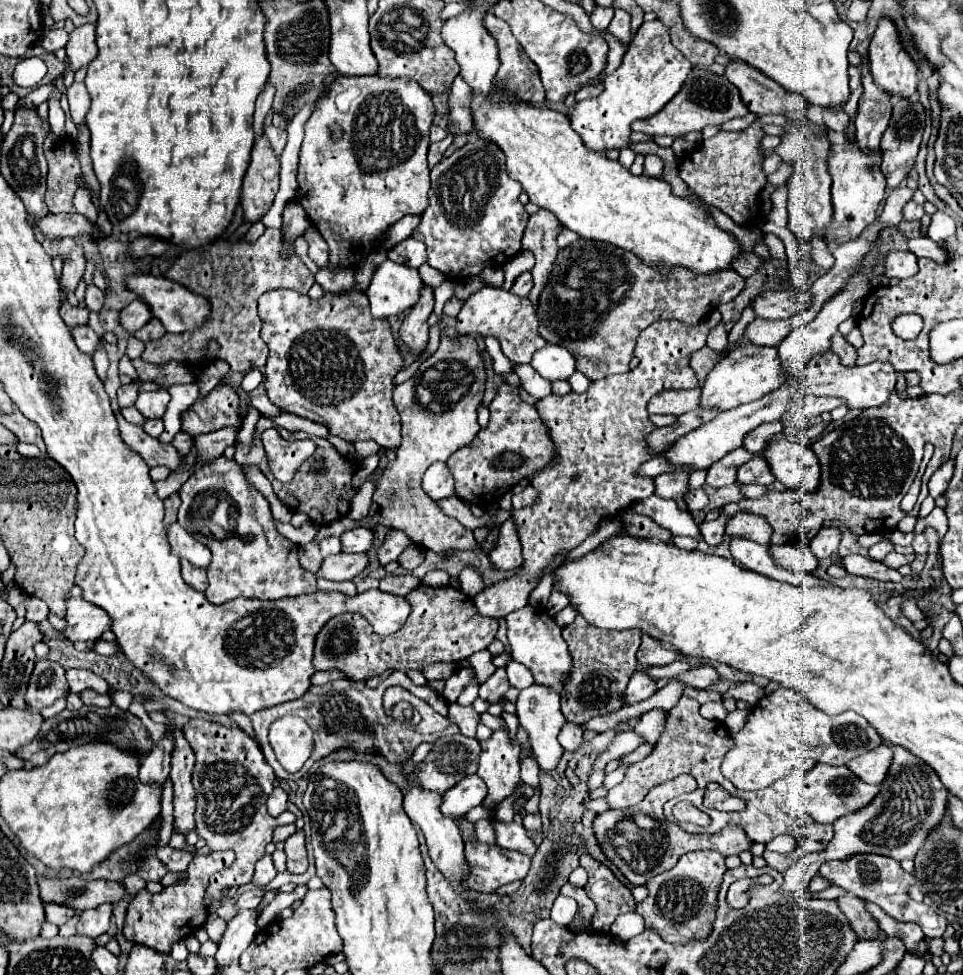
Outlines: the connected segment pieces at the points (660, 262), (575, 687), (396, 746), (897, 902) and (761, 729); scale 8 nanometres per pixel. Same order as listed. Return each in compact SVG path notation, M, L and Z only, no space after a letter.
M493 84L491 94L473 92L471 116L477 136L503 150L507 174L523 186L529 200L551 210L581 238L623 248L661 274L671 274L677 266L695 274L715 274L731 268L743 252L739 240L721 230L705 208L675 196L665 180L633 176L617 160L589 150L571 128L567 114L529 106Z
M577 616L573 624L563 628L563 638L569 646L571 656L573 656L573 672L571 672L571 678L565 684L563 694L561 694L561 712L567 718L567 722L583 724L583 722L587 722L595 716L603 716L603 714L609 714L613 710L619 710L623 706L625 686L627 686L631 674L637 668L635 654L637 654L637 648L639 648L639 630L623 630L623 632L599 630L599 628L587 624L581 616Z
M391 672L377 688L369 688L365 682L355 682L355 680L347 680L347 678L341 678L341 680L335 680L335 682L329 682L329 684L323 684L323 686L311 686L311 690L307 690L307 694L303 694L303 698L297 698L297 700L291 700L287 704L279 704L279 706L271 706L271 708L265 708L261 712L255 712L251 716L253 720L253 728L255 728L255 734L257 738L267 738L267 728L269 724L277 718L277 716L285 716L285 714L295 714L295 716L303 716L307 720L307 724L313 728L313 734L315 734L315 748L313 748L313 754L311 758L305 762L303 770L301 772L295 772L295 774L289 774L285 772L285 768L277 762L271 746L267 744L267 740L261 742L261 750L269 762L269 766L275 770L275 776L281 778L281 780L299 780L301 776L305 776L309 772L309 768L329 756L331 752L335 750L341 750L341 748L351 748L355 752L363 752L363 754L383 754L387 762L391 764L403 764L419 744L423 742L435 742L441 734L431 734L431 736L421 736L413 730L413 726L407 722L397 722L393 718L389 718L383 710L383 692L389 688L389 686L401 686L405 690L409 690L413 696L425 700L435 712L439 712L441 716L447 716L447 706L449 702L433 692L429 686L415 686L405 672Z
M857 854L857 856L851 856L849 860L845 862L827 862L819 868L819 874L833 886L839 886L847 892L853 892L857 894L859 898L863 900L869 900L877 906L881 906L889 916L893 916L895 920L899 922L915 922L921 926L923 934L929 936L929 938L935 938L935 936L945 936L947 932L947 920L945 916L939 916L935 914L933 908L925 906L925 904L919 904L915 900L911 900L907 896L907 890L909 886L913 886L917 880L913 874L907 874L897 860L893 858L887 858L887 856L877 856L877 854Z
M777 688L755 704L747 724L733 736L733 742L735 748L727 752L721 764L723 776L739 790L759 790L785 778L807 758L821 764L845 766L853 758L877 748L883 740L877 730L855 712L827 716L811 706L799 692Z

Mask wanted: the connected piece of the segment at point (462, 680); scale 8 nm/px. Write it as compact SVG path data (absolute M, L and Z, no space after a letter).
M459 668L451 678L445 680L445 688L443 688L443 696L449 700L449 702L455 702L457 696L463 692L463 688L469 684L469 680L473 680L473 670L467 670L467 668Z

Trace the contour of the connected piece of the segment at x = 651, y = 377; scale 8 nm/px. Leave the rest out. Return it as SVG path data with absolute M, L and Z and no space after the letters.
M715 310L711 318L699 322L697 326L685 326L683 322L677 320L661 320L645 328L637 340L635 356L641 360L639 366L631 372L617 374L617 376L607 376L601 380L595 380L589 384L589 388L583 394L571 392L565 398L554 398L554 395L539 400L537 408L541 420L549 426L551 430L551 440L555 442L559 450L559 464L553 468L545 468L533 478L533 488L539 490L539 500L531 508L521 508L513 510L513 520L519 528L519 538L523 546L523 570L517 578L499 582L475 596L475 606L479 614L483 616L493 616L493 618L505 618L513 610L519 610L527 606L529 594L535 588L539 580L539 572L553 560L555 554L563 550L573 550L577 548L593 530L599 526L599 520L609 518L619 514L623 508L629 508L633 502L641 498L649 498L655 492L655 484L651 478L633 478L635 470L653 454L649 454L645 434L653 430L653 424L649 422L647 414L647 402L651 396L671 390L671 388L695 388L697 386L697 376L689 366L689 354L693 350L699 350L705 346L705 338L711 332L715 324L721 322L721 314Z

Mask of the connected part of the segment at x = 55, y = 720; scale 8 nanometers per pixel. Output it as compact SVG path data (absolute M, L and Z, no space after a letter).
M83 706L77 712L63 710L57 716L43 722L43 730L39 730L39 738L35 742L29 742L27 746L21 746L15 756L19 756L25 762L31 762L33 766L43 766L55 752L63 752L71 746L87 744L87 742L111 742L117 746L129 746L137 748L141 754L147 754L151 750L151 738L141 720L125 710L119 710L117 706L109 708L97 708L97 706Z

